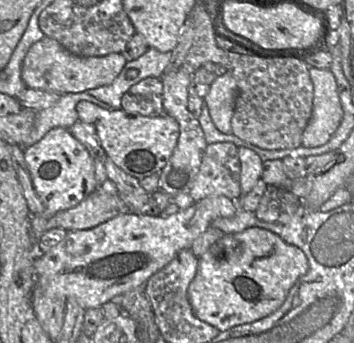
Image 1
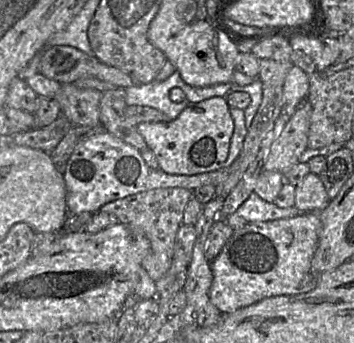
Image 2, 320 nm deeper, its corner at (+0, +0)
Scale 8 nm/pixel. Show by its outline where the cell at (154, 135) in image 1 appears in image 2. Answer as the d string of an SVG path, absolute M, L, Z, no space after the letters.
M212 97L189 105L172 121L140 123L137 125L137 130L153 151L159 169L168 174L196 175L226 167L234 127L234 120L226 98Z

